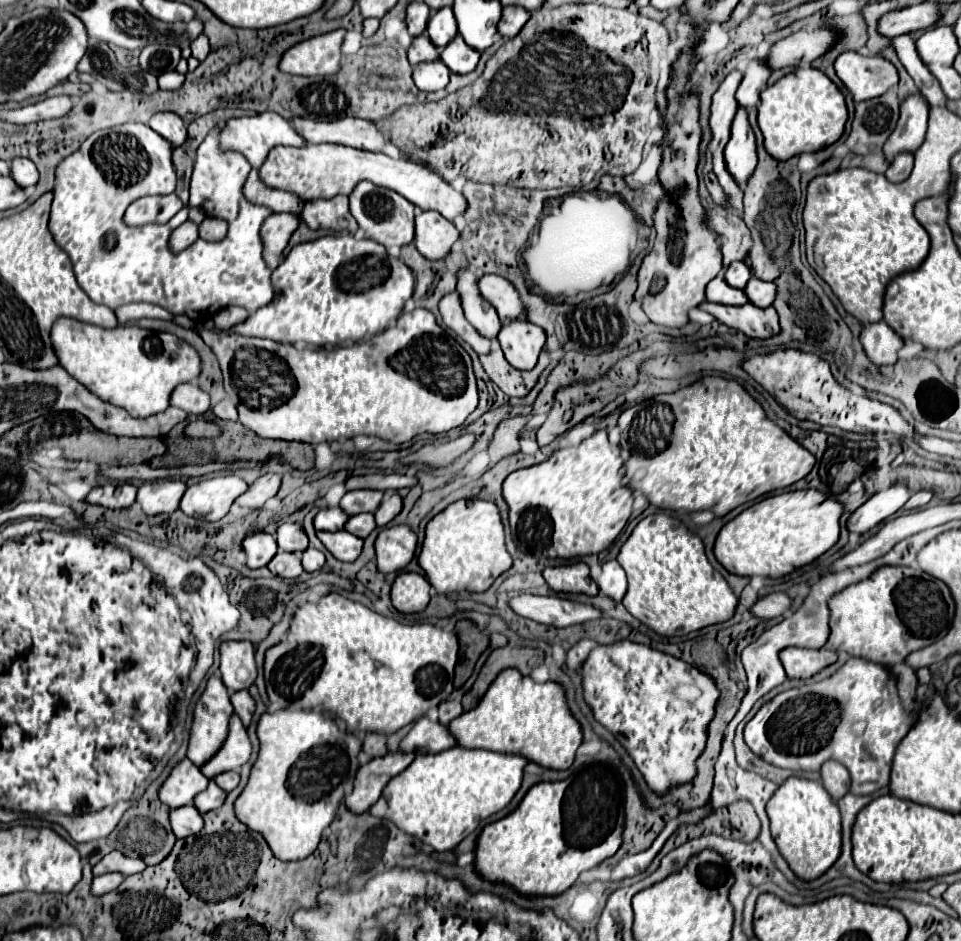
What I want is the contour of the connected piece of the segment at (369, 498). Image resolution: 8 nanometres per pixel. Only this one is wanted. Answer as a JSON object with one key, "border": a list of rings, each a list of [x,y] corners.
{"border":[[[352,490],[346,492],[344,498],[340,500],[340,508],[348,514],[362,514],[362,512],[374,512],[382,502],[382,492],[380,490]]]}

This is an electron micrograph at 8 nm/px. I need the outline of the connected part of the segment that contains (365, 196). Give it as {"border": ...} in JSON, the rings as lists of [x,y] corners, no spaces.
{"border":[[[360,182],[350,194],[350,212],[368,240],[376,240],[384,246],[406,246],[414,240],[414,204],[388,188]]]}

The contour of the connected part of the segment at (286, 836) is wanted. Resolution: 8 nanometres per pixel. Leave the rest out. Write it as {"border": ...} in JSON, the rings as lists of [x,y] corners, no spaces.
{"border":[[[267,708],[258,720],[256,734],[260,740],[260,752],[244,790],[234,802],[236,818],[250,830],[262,834],[276,858],[284,862],[304,860],[316,850],[324,828],[334,820],[338,802],[352,790],[352,778],[358,770],[360,740],[348,732],[340,732],[330,714],[310,710],[296,712],[286,708],[276,712],[268,712]]]}

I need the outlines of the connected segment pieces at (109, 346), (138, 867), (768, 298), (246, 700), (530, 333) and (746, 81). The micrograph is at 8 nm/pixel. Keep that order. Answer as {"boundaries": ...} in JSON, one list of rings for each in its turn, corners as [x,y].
{"boundaries":[[[[64,316],[52,324],[50,342],[58,358],[58,364],[70,376],[74,376],[78,382],[88,386],[88,390],[94,396],[100,396],[104,402],[126,410],[132,418],[146,418],[166,410],[172,390],[182,382],[196,380],[200,374],[200,358],[196,350],[192,350],[192,346],[188,346],[184,340],[168,332],[148,332],[138,326],[116,326],[108,330]]],[[[110,852],[106,854],[94,868],[94,876],[100,876],[100,874],[106,874],[106,872],[120,872],[122,876],[130,876],[130,874],[136,874],[136,872],[142,872],[146,868],[146,864],[138,858],[128,858],[124,856],[122,852]]],[[[750,278],[750,282],[744,288],[748,302],[758,306],[758,308],[768,308],[770,302],[774,302],[774,294],[776,294],[776,286],[772,282],[764,282],[758,278]]],[[[238,690],[230,696],[230,702],[234,706],[234,712],[240,716],[240,720],[244,722],[244,726],[250,724],[252,714],[254,714],[254,700],[248,694],[248,690]]],[[[514,320],[508,326],[502,326],[498,340],[506,360],[516,370],[532,370],[546,344],[546,334],[540,326],[530,324],[528,320]]],[[[756,58],[748,64],[744,78],[742,78],[738,92],[736,92],[736,100],[740,106],[750,108],[750,106],[756,106],[760,102],[760,94],[766,88],[766,80],[768,80],[770,72],[772,70],[764,62],[764,58]]]]}

